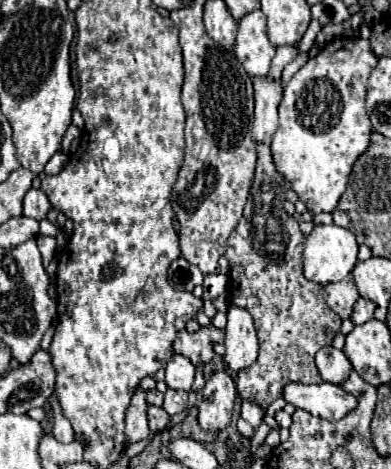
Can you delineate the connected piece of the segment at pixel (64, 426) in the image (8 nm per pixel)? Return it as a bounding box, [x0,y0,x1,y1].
[49,392,75,444]

